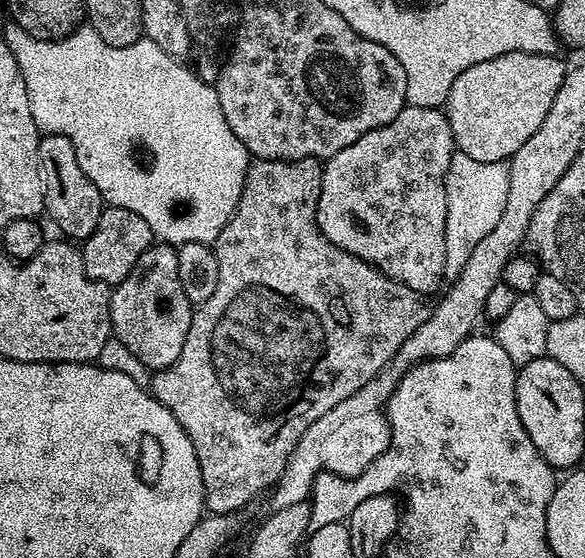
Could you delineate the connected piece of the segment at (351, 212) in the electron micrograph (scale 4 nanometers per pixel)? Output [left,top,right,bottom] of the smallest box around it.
[317,104,454,296]

